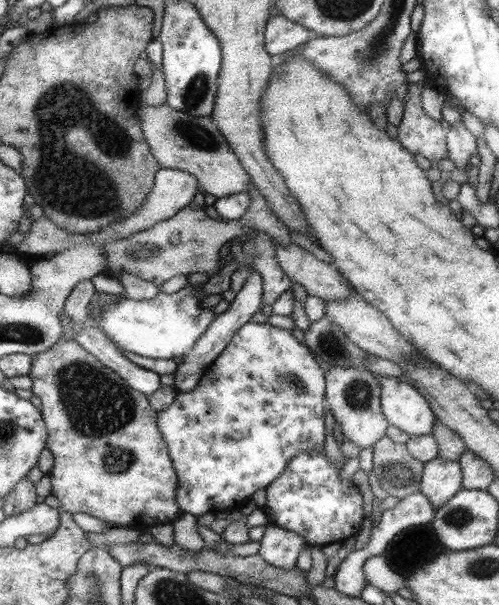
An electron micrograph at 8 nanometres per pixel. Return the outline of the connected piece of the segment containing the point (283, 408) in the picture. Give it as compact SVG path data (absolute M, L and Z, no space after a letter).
M246 322L242 324L232 336L224 350L211 362L210 370L206 372L206 378L212 382L214 388L196 388L198 394L182 394L184 402L172 402L166 408L156 413L156 420L163 440L167 445L168 456L171 457L172 468L175 469L177 478L177 494L175 501L183 513L192 514L195 518L206 513L238 510L244 507L256 490L265 490L284 472L284 467L294 455L302 451L316 451L323 449L324 444L324 416L322 416L322 396L324 396L324 374L298 340L292 338L290 331L284 328L276 328L266 323Z

